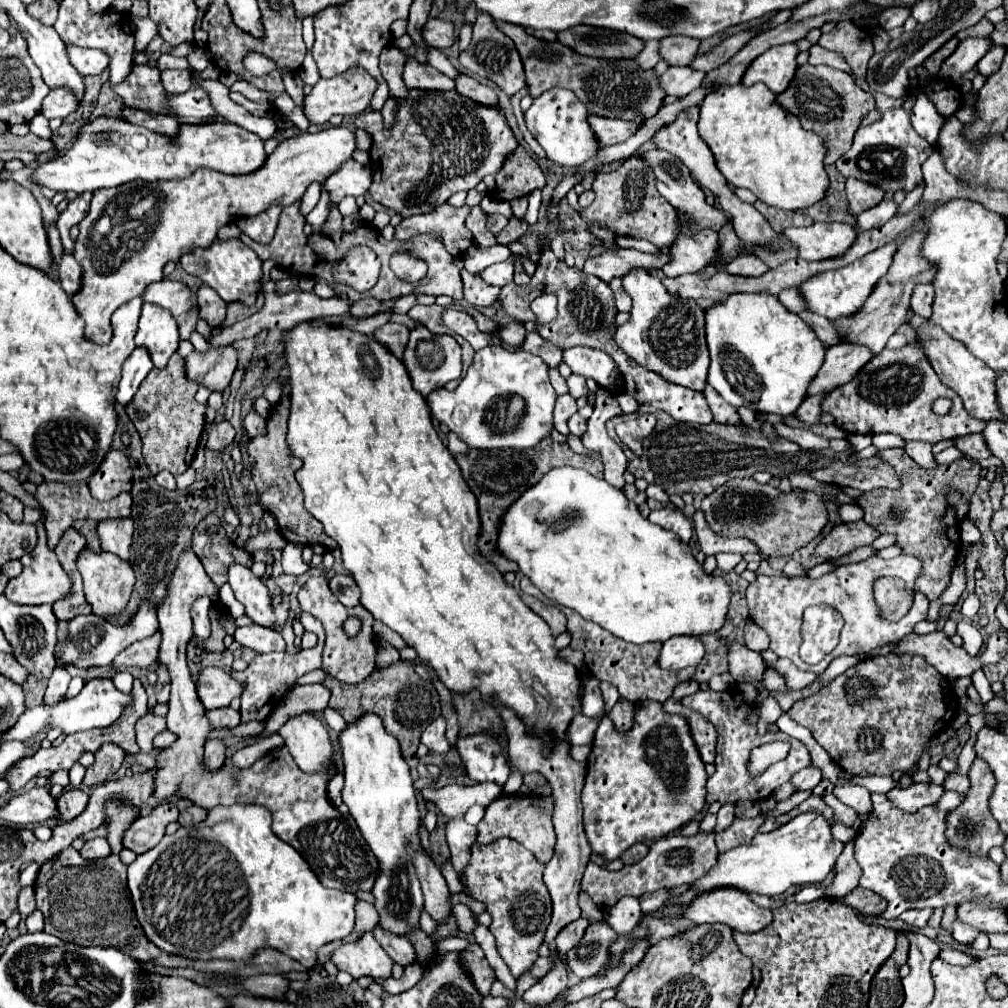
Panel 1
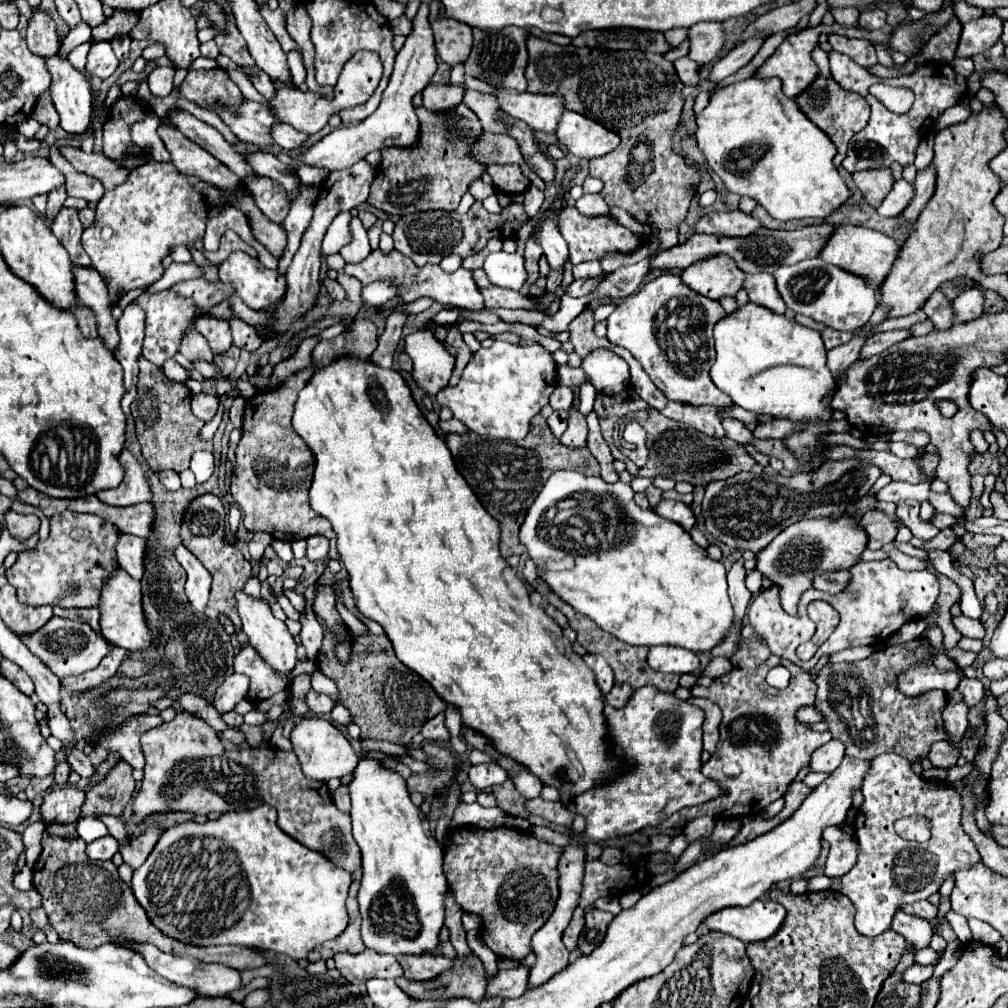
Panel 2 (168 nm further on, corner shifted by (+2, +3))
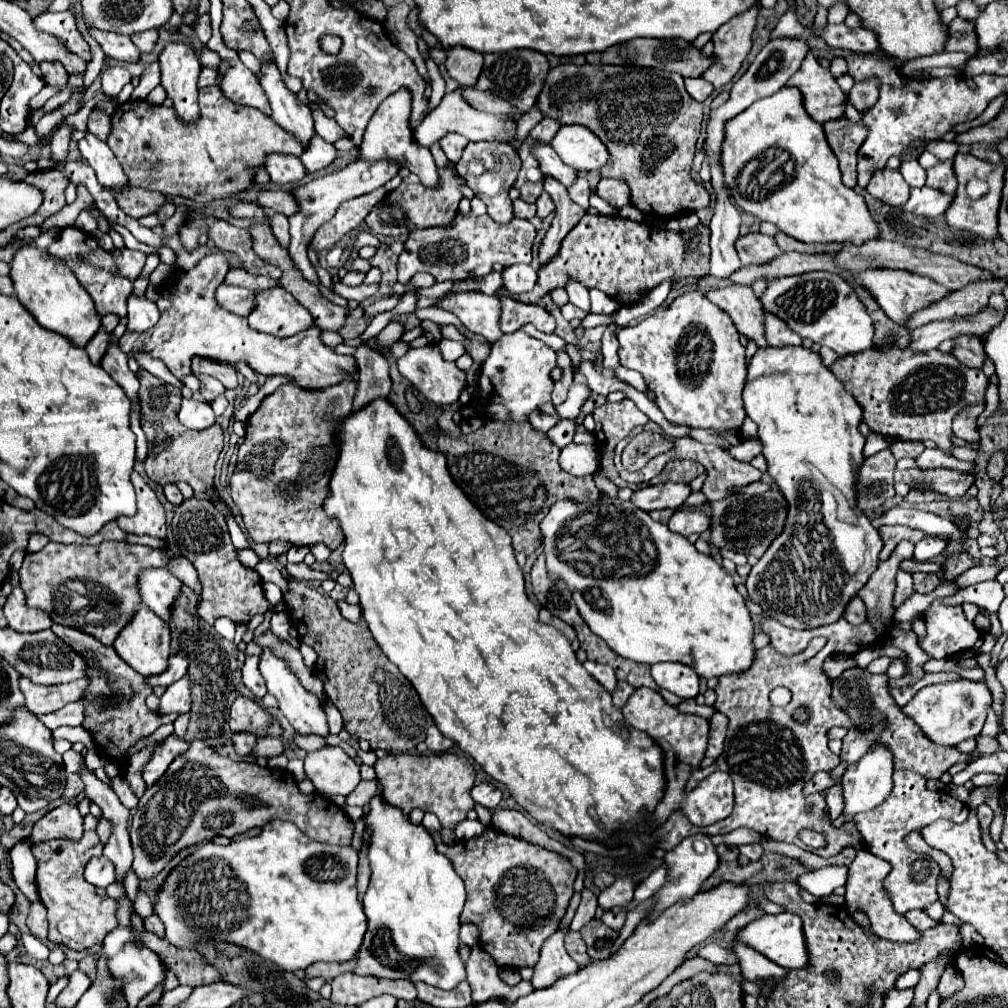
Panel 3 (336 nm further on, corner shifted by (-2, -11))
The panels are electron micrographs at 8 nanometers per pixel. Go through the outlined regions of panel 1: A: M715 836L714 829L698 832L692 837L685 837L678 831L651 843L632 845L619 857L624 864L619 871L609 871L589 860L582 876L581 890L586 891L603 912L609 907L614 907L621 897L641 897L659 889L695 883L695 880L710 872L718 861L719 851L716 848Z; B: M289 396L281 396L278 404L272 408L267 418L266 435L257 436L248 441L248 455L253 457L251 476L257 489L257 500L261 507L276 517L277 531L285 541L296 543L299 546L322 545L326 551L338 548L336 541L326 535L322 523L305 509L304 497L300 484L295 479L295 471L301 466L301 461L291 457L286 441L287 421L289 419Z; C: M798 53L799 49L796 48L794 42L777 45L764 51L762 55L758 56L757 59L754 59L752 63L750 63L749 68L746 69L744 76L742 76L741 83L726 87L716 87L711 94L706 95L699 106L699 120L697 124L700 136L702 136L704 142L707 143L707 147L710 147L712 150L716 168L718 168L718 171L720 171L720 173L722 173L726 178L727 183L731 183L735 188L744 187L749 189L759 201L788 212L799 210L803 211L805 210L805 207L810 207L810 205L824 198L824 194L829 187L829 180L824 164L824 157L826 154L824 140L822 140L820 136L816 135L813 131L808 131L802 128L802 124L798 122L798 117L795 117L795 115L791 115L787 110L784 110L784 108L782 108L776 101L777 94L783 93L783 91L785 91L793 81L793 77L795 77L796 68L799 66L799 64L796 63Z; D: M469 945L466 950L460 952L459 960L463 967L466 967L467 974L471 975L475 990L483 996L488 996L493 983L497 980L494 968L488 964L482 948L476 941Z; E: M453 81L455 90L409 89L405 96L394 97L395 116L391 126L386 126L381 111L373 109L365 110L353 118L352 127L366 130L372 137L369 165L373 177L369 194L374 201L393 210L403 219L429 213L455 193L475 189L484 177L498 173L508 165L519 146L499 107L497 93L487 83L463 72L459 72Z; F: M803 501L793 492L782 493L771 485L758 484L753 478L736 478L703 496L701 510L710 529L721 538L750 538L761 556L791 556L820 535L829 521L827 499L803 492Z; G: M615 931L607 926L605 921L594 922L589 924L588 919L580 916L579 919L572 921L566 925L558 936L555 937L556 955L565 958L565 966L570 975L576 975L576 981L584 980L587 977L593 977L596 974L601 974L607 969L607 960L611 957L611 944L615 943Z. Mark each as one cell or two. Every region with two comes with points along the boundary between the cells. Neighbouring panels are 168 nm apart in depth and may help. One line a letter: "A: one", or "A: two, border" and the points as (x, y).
A: two, border (649, 843), (648, 850), (643, 857), (636, 862), (624, 866)
B: one
C: two, border (740, 83), (748, 85), (762, 82), (776, 94)
D: one
E: two, border (455, 90), (482, 105), (498, 106)
F: one
G: two, border (589, 924), (578, 942), (562, 957)

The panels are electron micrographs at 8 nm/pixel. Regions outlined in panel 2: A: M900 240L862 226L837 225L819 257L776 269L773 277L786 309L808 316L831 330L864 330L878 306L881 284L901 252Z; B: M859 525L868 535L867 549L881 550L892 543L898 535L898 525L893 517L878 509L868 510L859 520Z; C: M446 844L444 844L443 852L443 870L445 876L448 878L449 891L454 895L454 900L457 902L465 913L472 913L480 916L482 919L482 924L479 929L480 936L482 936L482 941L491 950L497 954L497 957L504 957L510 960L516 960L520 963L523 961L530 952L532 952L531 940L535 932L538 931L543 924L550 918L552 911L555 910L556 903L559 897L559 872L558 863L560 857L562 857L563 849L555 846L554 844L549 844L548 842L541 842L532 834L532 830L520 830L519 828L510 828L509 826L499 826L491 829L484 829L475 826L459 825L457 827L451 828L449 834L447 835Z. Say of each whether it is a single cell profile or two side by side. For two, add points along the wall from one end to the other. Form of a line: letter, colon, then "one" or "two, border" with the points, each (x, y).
A: two, border (818, 257), (825, 262), (832, 263), (841, 269), (858, 275), (877, 294)
B: one
C: one

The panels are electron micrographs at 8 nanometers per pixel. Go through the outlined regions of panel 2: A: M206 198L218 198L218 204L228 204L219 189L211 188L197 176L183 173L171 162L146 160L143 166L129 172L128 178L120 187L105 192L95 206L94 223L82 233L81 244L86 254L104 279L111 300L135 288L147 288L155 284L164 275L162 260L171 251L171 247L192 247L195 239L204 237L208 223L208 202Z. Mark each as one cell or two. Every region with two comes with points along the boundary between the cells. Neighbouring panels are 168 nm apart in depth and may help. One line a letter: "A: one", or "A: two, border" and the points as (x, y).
A: one

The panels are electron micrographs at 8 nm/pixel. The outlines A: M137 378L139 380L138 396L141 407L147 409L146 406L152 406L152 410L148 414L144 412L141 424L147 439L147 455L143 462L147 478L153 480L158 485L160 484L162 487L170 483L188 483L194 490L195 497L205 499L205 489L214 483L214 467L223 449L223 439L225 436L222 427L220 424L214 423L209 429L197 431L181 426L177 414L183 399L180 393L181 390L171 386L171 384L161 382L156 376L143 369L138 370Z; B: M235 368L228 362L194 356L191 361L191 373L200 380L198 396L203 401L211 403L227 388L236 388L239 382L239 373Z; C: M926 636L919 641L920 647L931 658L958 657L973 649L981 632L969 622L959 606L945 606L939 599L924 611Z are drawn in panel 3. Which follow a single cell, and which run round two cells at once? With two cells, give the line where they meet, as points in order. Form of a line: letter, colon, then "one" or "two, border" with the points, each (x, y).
A: one
B: two, border (193, 373), (209, 374), (226, 388)
C: one

